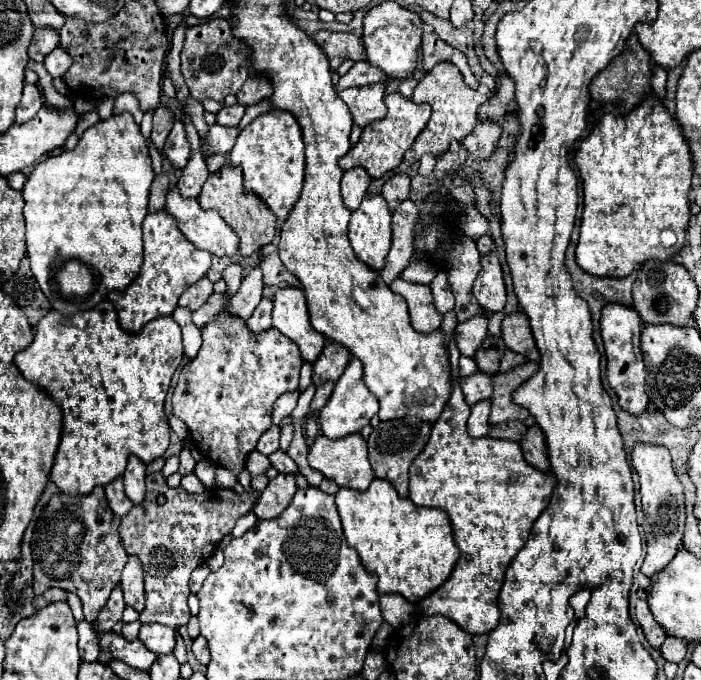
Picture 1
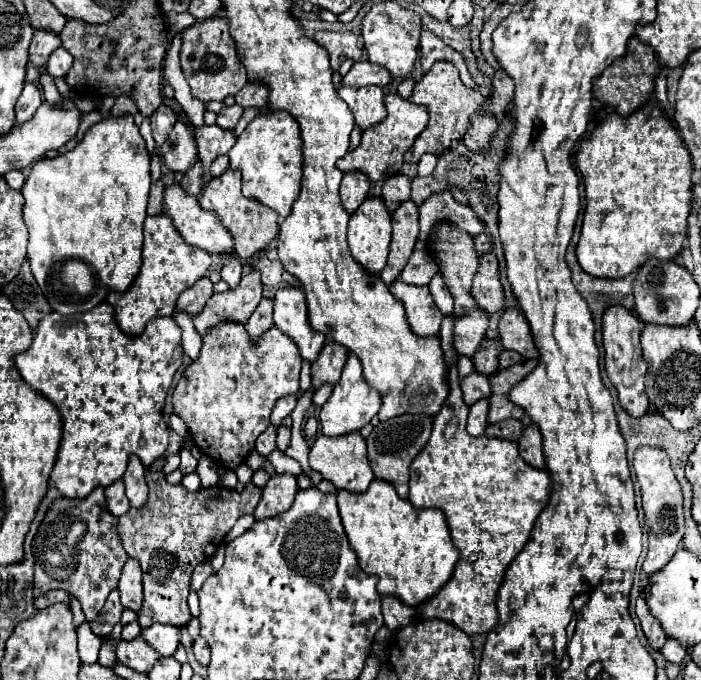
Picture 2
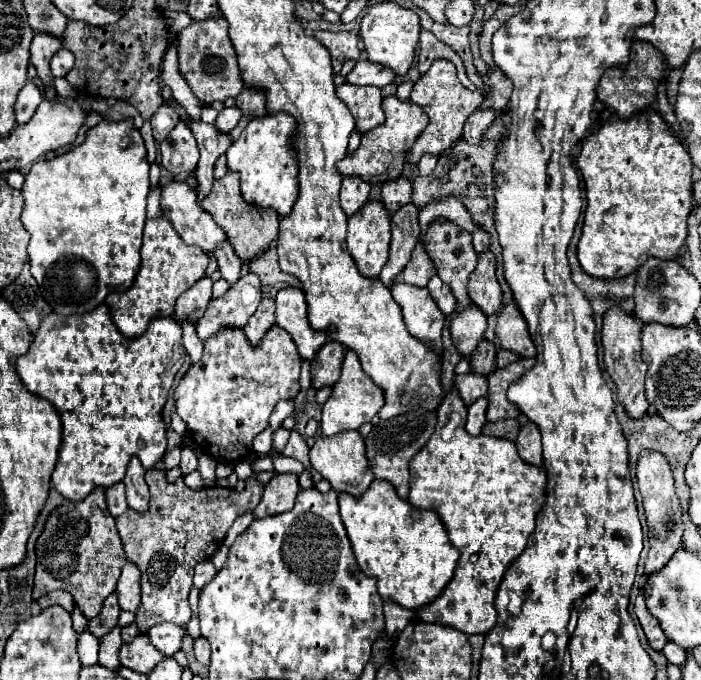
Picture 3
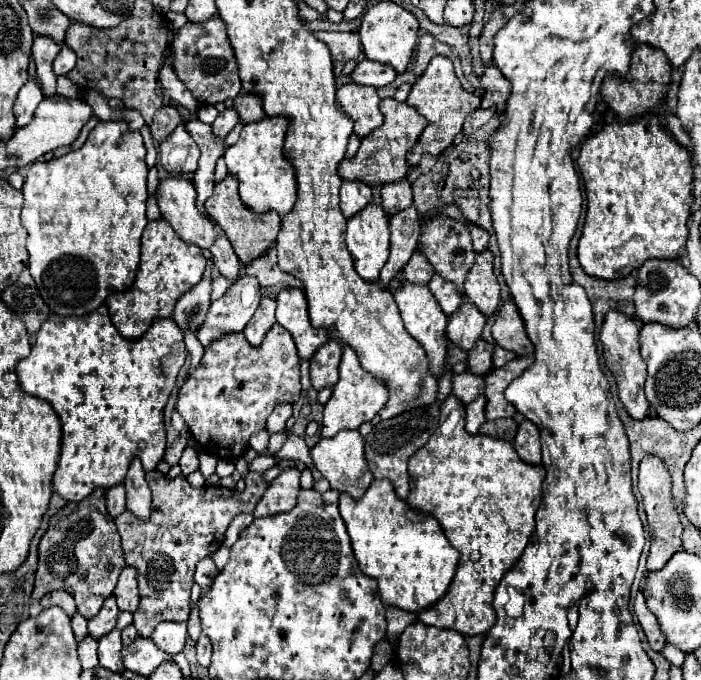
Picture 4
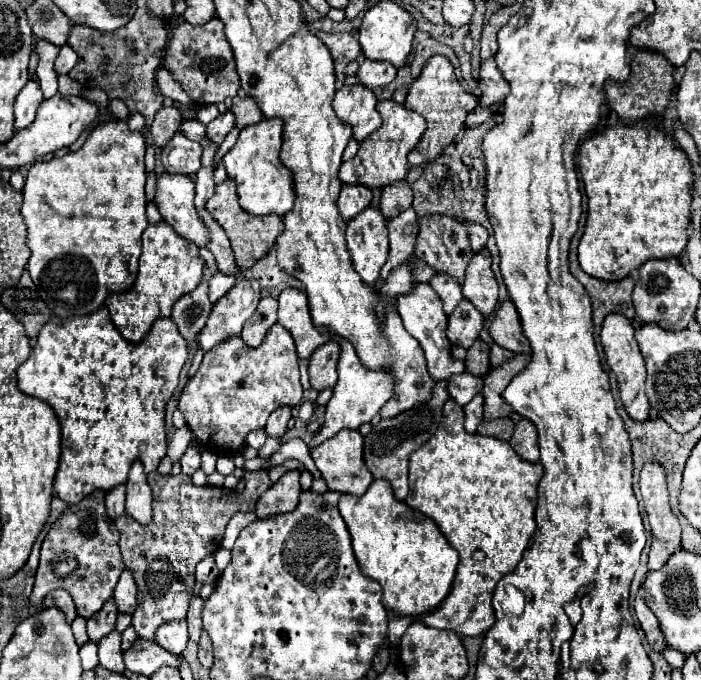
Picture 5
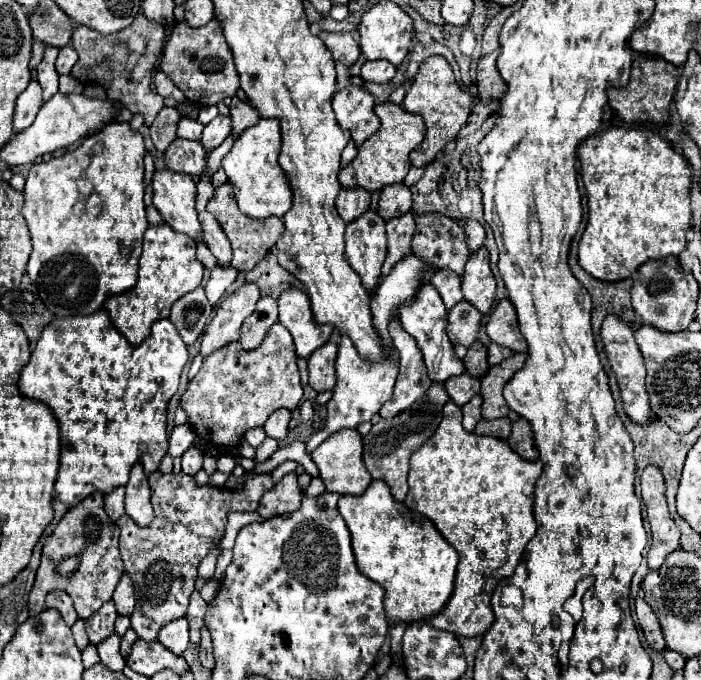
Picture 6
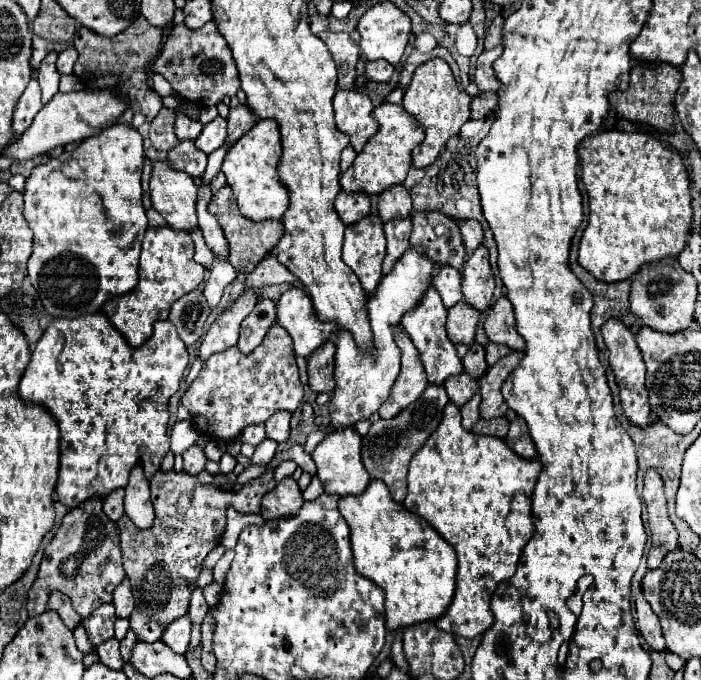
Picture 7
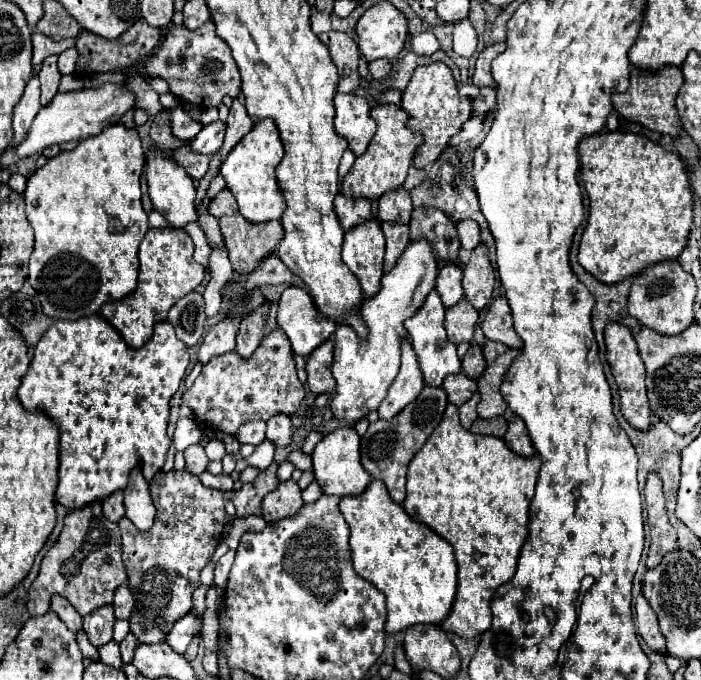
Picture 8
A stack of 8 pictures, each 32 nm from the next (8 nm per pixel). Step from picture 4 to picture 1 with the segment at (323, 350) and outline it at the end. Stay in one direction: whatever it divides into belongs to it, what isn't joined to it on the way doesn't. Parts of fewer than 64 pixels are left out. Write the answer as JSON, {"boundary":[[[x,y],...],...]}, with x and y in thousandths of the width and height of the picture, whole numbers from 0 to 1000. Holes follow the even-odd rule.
{"boundary":[[[468,503],[462,509],[456,526],[448,532],[445,562],[451,568],[462,565],[465,559],[479,562],[488,553],[488,547],[494,544],[496,532],[499,532],[499,518],[491,509],[479,506],[479,503]]]}

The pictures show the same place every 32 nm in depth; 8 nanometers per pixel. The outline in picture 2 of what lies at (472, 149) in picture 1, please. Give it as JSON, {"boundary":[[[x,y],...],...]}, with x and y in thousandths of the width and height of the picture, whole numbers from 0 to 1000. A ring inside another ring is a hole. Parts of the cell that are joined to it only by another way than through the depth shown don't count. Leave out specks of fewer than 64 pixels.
{"boundary":[[[688,165],[679,168],[673,176],[673,188],[662,200],[662,212],[676,224],[696,224],[702,203],[710,194],[710,176],[705,171],[690,171]]]}

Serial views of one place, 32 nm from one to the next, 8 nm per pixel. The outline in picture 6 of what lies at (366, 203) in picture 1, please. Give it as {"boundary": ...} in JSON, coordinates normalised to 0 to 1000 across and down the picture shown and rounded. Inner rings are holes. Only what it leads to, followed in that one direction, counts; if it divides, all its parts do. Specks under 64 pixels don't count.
{"boundary":[[[522,309],[514,321],[502,324],[494,332],[494,379],[499,391],[508,397],[508,403],[516,409],[516,418],[525,426],[534,426],[542,412],[542,394],[551,382],[551,335],[548,321],[539,318],[534,309]]]}

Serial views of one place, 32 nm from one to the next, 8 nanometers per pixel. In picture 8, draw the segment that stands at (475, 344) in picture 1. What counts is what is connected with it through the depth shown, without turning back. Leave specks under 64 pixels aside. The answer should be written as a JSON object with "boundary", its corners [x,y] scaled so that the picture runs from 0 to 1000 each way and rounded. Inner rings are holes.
{"boundary":[[[659,438],[653,447],[636,456],[633,479],[639,488],[639,500],[648,506],[673,503],[679,474],[682,474],[682,456],[673,453],[673,447],[668,447],[668,441]]]}

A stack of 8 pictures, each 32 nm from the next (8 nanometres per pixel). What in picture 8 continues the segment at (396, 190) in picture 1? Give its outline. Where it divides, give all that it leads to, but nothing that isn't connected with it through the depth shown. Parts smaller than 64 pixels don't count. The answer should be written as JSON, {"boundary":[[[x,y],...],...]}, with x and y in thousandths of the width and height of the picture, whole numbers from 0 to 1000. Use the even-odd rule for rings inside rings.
{"boundary":[[[573,274],[565,279],[556,279],[551,285],[542,288],[539,294],[539,321],[545,326],[559,324],[559,326],[582,326],[585,315],[588,315],[588,294],[582,279],[576,279]]]}

